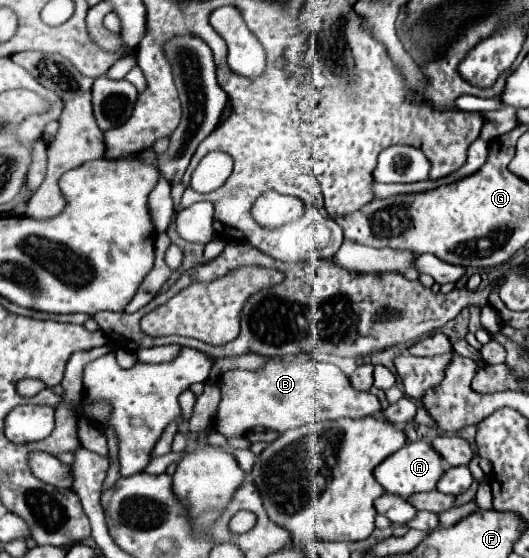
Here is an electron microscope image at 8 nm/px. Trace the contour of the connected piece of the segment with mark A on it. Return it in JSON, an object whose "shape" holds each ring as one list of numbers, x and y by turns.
{"shape":[[416,441,416,443,406,443,404,449,398,449,396,453,392,453,374,471,376,471,378,483,388,493,394,493,394,495,400,495,400,497,406,499,406,497,410,497,414,493,422,493,422,491,436,489,436,483,444,475,446,467,444,467,444,459,432,449,430,443]]}

